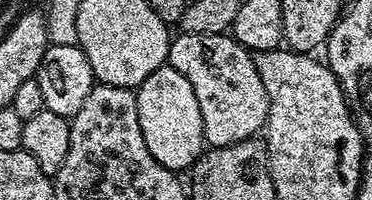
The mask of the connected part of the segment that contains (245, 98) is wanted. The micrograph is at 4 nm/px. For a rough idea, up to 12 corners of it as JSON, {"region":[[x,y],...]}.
{"region":[[179,32],[166,65],[189,80],[208,147],[254,138],[267,93],[227,32]]}

